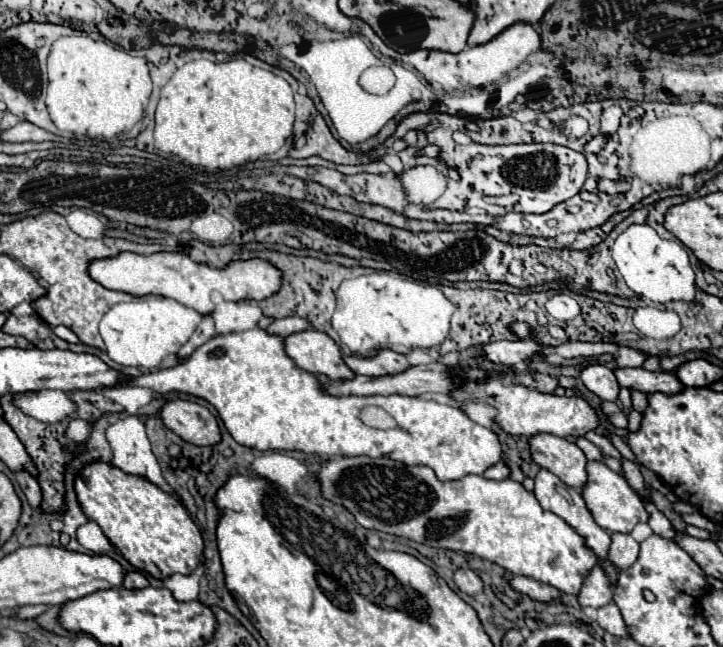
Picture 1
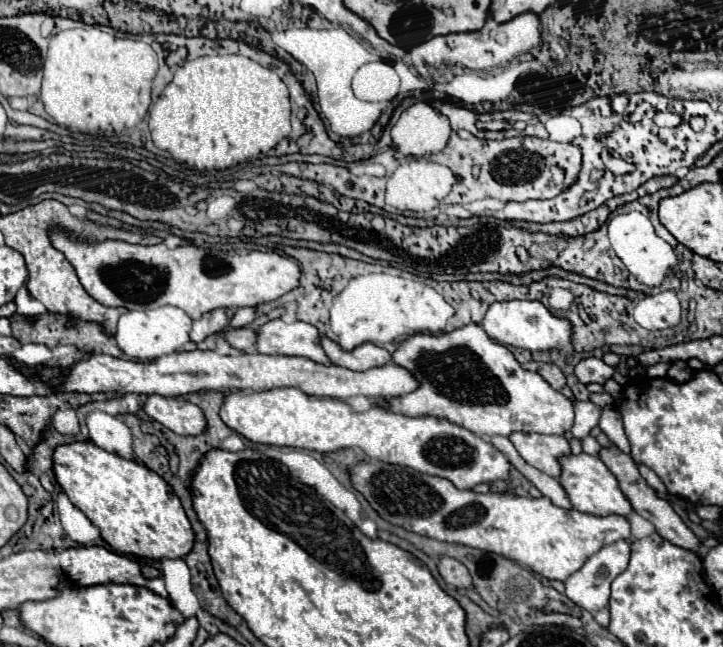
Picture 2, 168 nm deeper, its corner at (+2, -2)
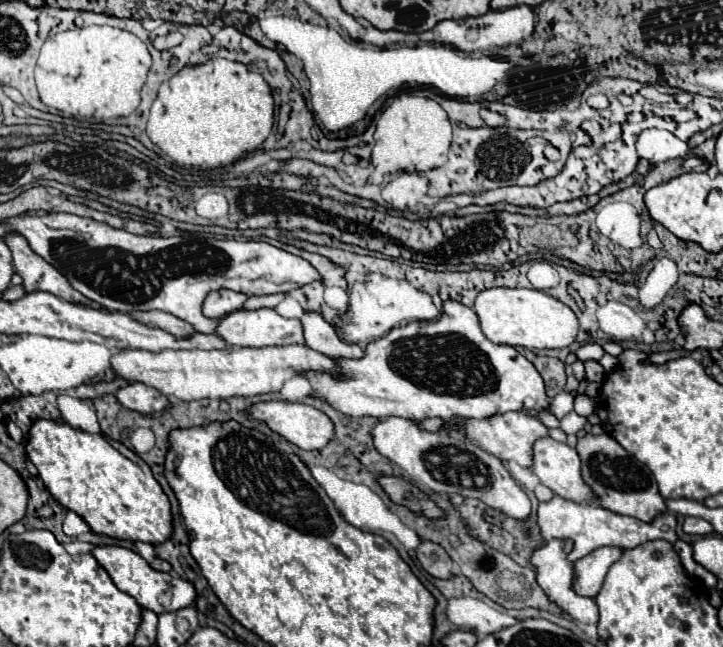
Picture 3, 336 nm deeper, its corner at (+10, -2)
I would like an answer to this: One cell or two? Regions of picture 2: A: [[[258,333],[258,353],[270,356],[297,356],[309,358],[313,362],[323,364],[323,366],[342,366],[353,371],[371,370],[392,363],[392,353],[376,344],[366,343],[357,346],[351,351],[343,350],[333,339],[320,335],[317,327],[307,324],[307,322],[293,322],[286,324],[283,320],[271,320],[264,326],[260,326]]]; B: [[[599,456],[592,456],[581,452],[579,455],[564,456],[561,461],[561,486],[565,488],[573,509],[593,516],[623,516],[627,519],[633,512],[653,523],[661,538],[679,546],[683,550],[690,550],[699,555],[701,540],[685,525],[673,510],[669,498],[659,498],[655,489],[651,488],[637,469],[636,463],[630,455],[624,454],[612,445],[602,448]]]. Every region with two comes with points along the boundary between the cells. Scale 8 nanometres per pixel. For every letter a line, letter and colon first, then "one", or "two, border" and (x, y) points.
A: two, border (322, 335), (320, 346), (332, 364)
B: two, border (598, 456), (616, 478), (618, 487), (634, 511)

